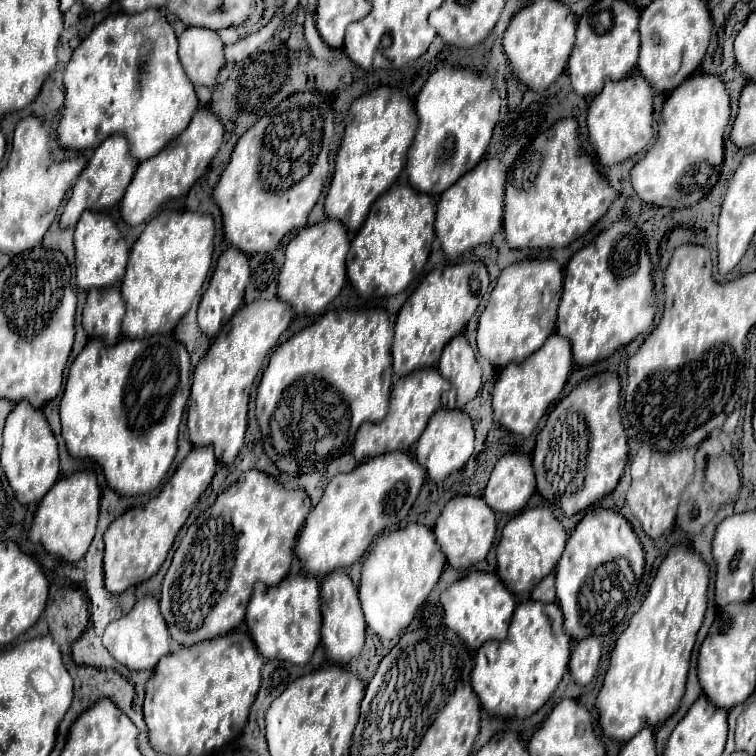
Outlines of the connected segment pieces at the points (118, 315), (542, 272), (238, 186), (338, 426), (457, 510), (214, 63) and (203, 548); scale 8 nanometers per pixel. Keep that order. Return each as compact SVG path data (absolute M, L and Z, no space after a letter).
M116 286L90 290L82 312L82 326L90 338L102 338L108 346L120 340L120 322L124 318L124 300Z
M522 260L504 268L478 320L478 352L482 358L496 368L504 368L534 354L556 328L562 280L564 272L556 260Z
M300 92L284 102L280 102L270 114L260 118L234 146L232 158L224 168L212 198L222 210L224 232L228 244L244 250L246 254L268 254L274 252L280 240L296 230L304 228L308 222L308 214L312 212L324 180L328 176L328 152L330 142L334 140L334 112L324 94L316 92Z
M374 308L364 312L358 310L328 310L324 316L320 316L312 326L300 330L298 334L294 334L290 340L286 340L282 346L276 348L276 352L272 354L268 368L262 374L260 386L258 386L258 396L256 396L256 416L258 416L258 424L260 424L260 432L264 438L270 440L274 452L270 454L270 458L274 460L274 464L278 466L280 472L288 474L288 476L300 476L300 474L312 474L316 470L322 470L328 462L332 462L334 458L340 458L342 454L352 450L352 442L354 442L354 434L358 430L358 426L362 422L380 422L386 416L388 410L388 396L390 396L390 388L392 388L392 358L390 358L390 346L392 346L392 334L394 330L390 328L390 318L388 312L384 308Z
M456 496L444 506L434 526L434 536L438 546L444 550L448 566L456 570L468 568L488 556L496 536L496 516L480 496Z
M186 28L178 42L180 62L192 84L214 88L220 70L226 66L224 42L218 34L208 28Z
M248 470L236 484L224 490L216 498L216 504L202 512L188 528L164 576L160 612L168 624L170 638L180 646L192 646L234 630L244 620L254 584L264 582L266 586L276 586L288 574L294 556L294 542L308 512L310 500L304 492L288 492L260 470Z

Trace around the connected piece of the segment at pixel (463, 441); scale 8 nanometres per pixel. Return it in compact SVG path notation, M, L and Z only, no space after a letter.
M436 410L416 444L416 460L424 466L430 480L440 482L460 470L474 452L474 426L462 410Z

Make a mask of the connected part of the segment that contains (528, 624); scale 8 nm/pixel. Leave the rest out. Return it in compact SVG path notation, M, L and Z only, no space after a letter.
M526 600L514 610L508 636L502 642L486 642L472 670L472 690L490 716L530 718L554 694L570 658L570 636L562 628L562 610L556 604Z

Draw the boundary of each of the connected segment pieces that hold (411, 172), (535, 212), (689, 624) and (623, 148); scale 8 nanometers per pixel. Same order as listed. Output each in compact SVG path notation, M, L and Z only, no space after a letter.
M442 68L434 72L416 98L416 114L420 124L416 138L406 154L406 172L412 188L424 194L440 196L448 186L452 186L452 182L456 182L462 174L472 170L486 154L486 148L492 138L492 130L498 122L500 102L502 100L494 88L494 82L488 76L474 74L466 68Z
M574 118L556 122L540 134L532 146L520 154L508 170L504 196L504 236L512 248L566 248L578 236L586 234L614 202L614 190L604 176L594 168L592 160L578 144L578 124Z
M686 544L674 546L660 564L646 600L642 602L640 610L632 616L628 628L616 640L616 646L610 654L610 668L604 676L602 690L596 698L596 710L600 714L598 724L608 738L616 742L628 742L644 726L660 726L680 708L680 700L686 692L690 654L696 642L696 632L700 630L706 612L708 582L708 566Z
M630 74L620 82L608 82L592 100L586 118L588 140L604 166L614 166L626 158L646 152L652 142L652 88L640 74Z

